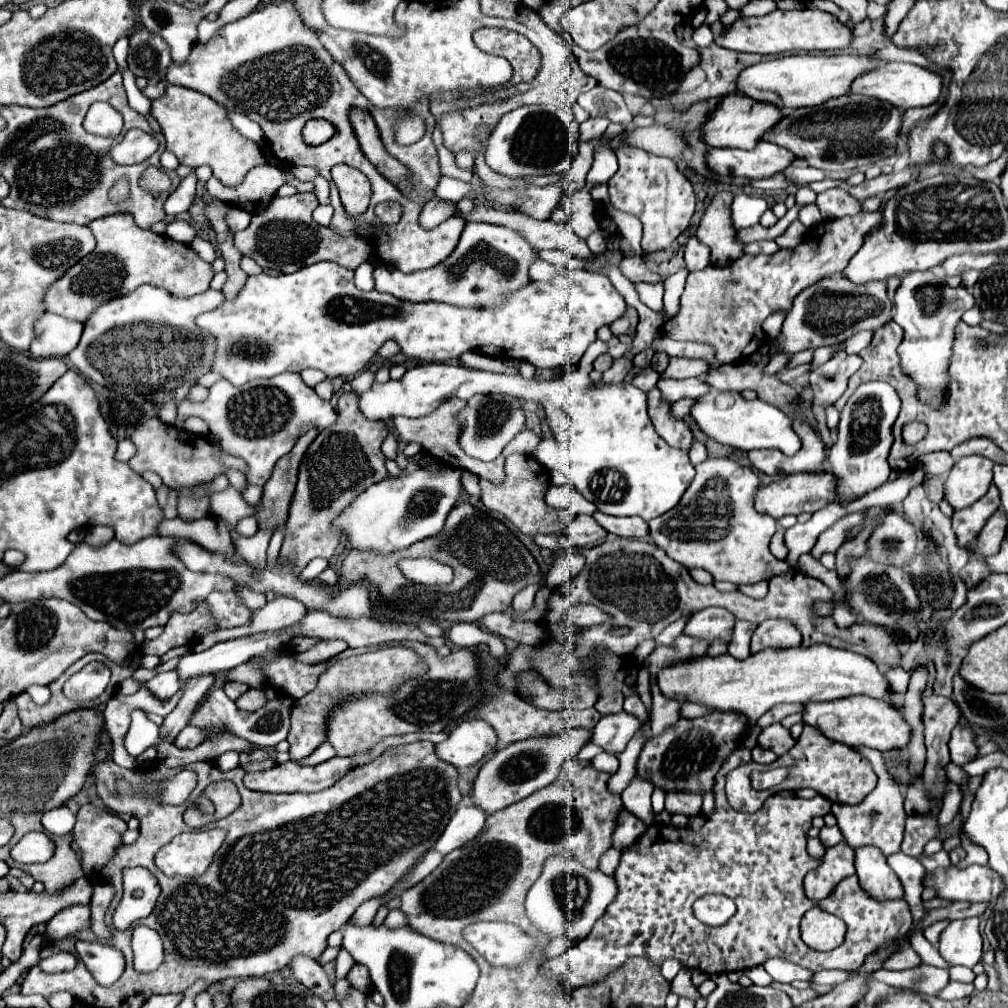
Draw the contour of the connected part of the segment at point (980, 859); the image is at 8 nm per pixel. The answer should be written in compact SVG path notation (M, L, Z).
M961 832L961 842L963 842L963 848L967 852L967 858L959 862L956 866L960 869L964 869L965 866L971 866L971 864L979 864L979 866L987 866L987 852L979 846L973 846L973 844L967 844L963 832Z

